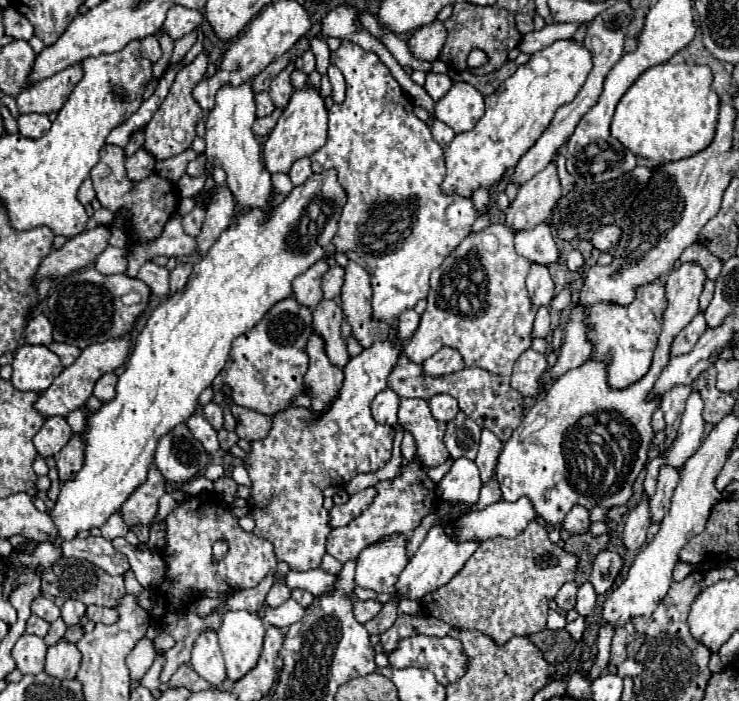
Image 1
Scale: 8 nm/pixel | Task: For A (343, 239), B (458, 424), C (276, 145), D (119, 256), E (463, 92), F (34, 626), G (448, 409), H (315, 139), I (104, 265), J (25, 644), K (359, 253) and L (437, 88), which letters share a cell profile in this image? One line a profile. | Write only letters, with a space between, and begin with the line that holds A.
A K
B
C H
D I
E
F
G
J
L

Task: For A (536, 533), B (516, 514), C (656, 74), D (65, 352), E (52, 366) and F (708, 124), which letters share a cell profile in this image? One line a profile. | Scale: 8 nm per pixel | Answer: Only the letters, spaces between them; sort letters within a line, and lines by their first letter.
A
B
C F
D
E

